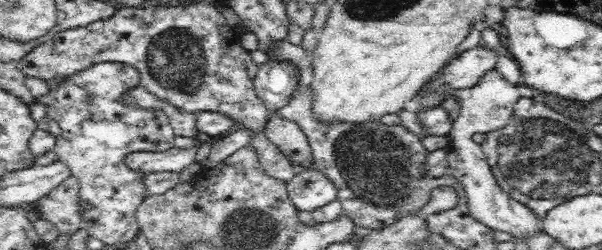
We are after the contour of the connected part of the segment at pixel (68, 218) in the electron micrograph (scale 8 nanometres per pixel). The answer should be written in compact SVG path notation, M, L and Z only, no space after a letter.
M66 177L57 187L41 197L38 215L50 220L60 233L77 233L84 225L79 212L79 189L76 177Z

